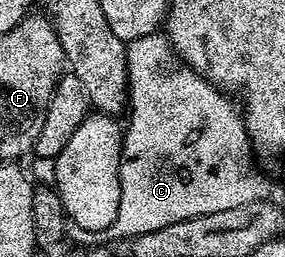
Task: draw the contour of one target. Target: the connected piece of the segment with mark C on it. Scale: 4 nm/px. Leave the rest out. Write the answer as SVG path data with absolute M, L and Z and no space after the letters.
M166 35L127 44L127 86L129 115L127 124L125 120L123 154L119 158L121 206L113 225L116 237L149 234L161 230L161 226L173 226L173 222L233 210L233 206L245 206L268 195L267 180L255 169L257 156L247 137L244 113L228 93L197 75L192 68L180 66Z

